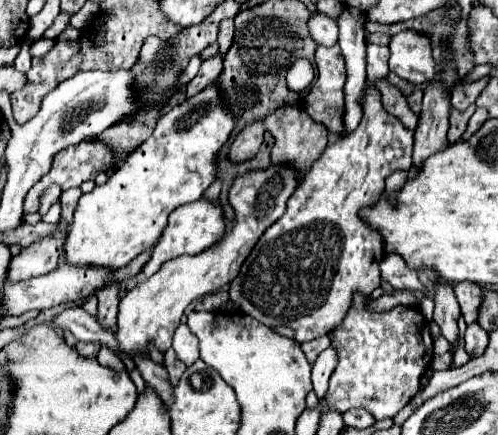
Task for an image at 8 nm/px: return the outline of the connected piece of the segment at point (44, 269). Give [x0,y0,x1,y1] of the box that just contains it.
[9,236,63,282]

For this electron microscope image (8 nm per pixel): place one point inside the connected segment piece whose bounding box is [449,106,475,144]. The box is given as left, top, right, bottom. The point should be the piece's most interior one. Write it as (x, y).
(459, 120)

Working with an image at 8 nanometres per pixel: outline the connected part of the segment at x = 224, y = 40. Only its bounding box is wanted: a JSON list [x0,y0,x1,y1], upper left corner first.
[217,18,235,54]

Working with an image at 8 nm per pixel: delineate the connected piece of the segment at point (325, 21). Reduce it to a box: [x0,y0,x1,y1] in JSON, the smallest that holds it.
[307,12,339,46]

